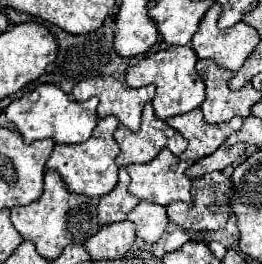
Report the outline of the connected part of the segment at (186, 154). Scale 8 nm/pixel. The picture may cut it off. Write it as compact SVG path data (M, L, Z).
M196 108L182 116L168 118L166 124L188 140L188 148L180 154L180 160L198 160L222 146L224 140L242 126L242 118L232 118L232 124L210 124L204 120L202 110Z

